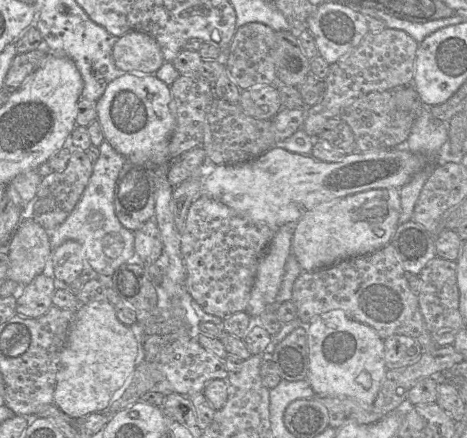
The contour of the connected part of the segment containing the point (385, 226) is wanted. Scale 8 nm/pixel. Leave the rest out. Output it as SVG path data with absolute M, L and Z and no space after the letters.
M400 188L371 189L328 202L323 202L306 212L294 225L292 253L303 271L331 266L347 258L372 253L391 243L399 225L401 213Z

